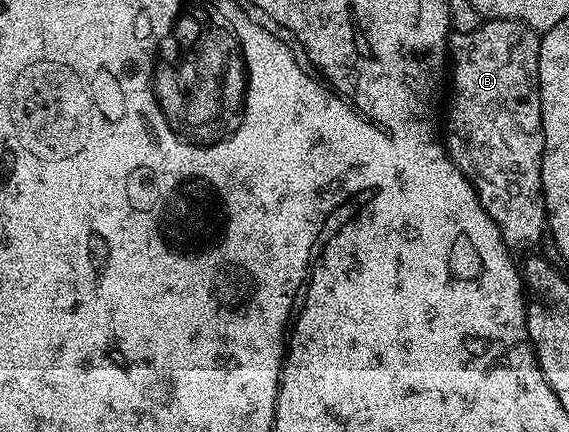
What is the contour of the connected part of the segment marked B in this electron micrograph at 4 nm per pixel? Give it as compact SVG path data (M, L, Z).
M483 19L478 28L472 30L471 33L458 33L454 32L448 41L448 60L452 65L452 72L454 68L454 105L450 108L450 113L446 116L446 136L444 132L444 143L447 153L451 160L454 161L454 165L463 172L470 179L470 185L476 190L478 200L484 206L484 210L492 218L492 222L496 222L496 226L500 230L500 234L504 238L504 242L510 245L511 249L518 250L518 248L526 248L529 244L537 242L541 236L545 237L548 232L548 221L546 219L546 199L542 193L542 155L546 149L546 143L544 142L544 134L542 133L542 111L540 110L540 90L538 89L538 59L540 58L540 36L534 29L530 28L526 24L520 23L519 20L488 20Z

